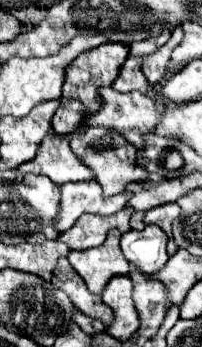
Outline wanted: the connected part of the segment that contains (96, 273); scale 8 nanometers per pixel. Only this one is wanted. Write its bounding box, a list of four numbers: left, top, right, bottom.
[67,229,131,293]

